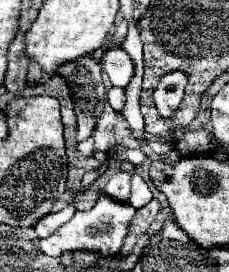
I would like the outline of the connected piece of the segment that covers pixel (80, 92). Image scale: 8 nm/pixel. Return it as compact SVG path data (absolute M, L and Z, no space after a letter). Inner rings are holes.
M80 57L70 65L62 65L58 73L68 81L78 117L78 141L94 135L98 117L102 115L102 101L106 101L106 87L100 65L94 57Z

